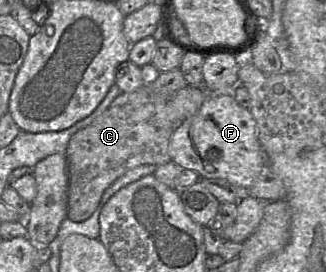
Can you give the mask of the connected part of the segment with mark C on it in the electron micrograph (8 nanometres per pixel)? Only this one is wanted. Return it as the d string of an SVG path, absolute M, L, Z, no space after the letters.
M180 69L162 72L151 84L143 84L133 92L122 92L90 125L72 135L65 151L69 174L67 217L74 222L87 220L98 207L104 191L129 169L139 165L161 165L171 161L169 142L173 127L156 127L150 120L156 108L162 108L179 90L188 86Z

